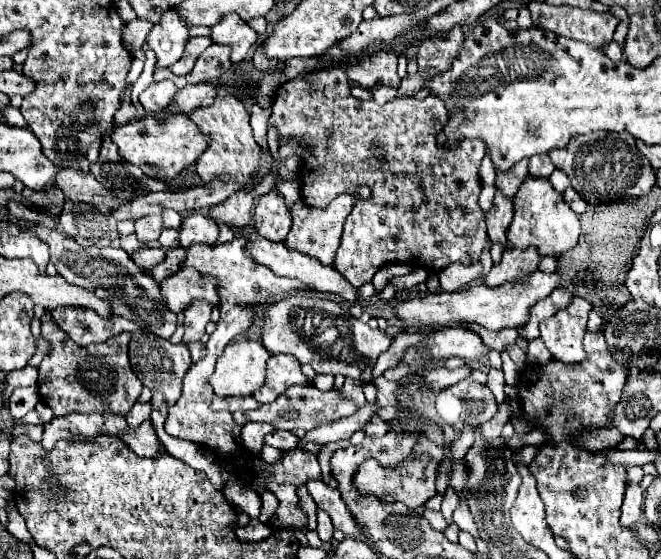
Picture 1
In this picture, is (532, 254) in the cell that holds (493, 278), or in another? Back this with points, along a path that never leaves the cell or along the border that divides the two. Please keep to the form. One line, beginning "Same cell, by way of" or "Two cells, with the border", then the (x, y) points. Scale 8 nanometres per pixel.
Same cell, by way of (514, 266)

